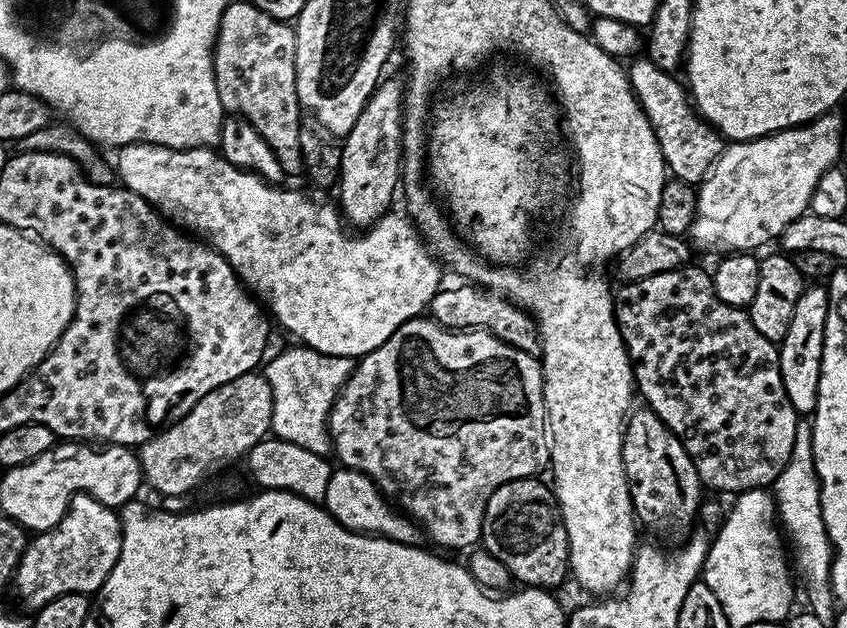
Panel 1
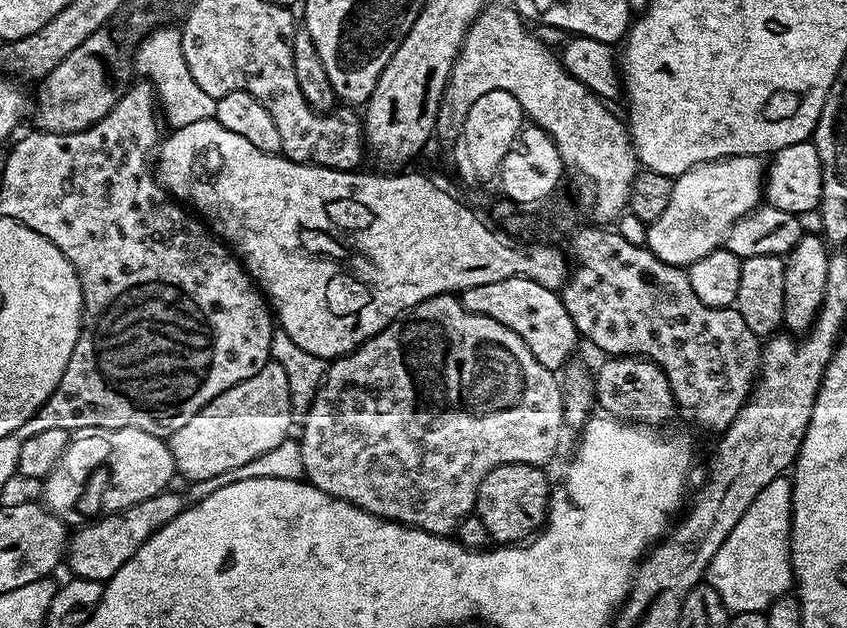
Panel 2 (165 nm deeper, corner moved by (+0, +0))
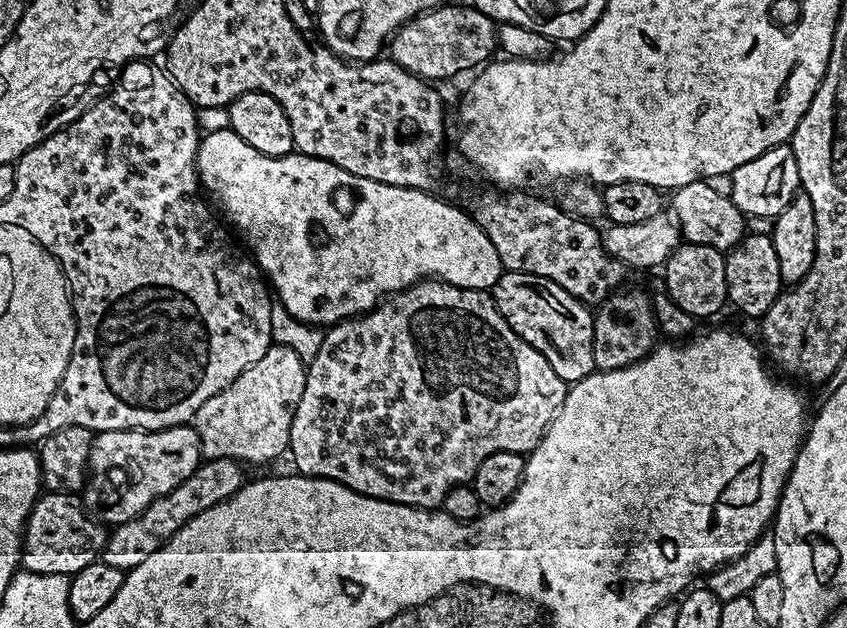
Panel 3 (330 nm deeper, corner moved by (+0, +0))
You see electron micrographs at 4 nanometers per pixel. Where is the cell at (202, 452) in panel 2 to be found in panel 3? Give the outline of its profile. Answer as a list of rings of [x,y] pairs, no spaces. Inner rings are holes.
[[[273,343],[272,347],[258,358],[230,386],[226,386],[218,394],[206,398],[197,410],[194,420],[198,425],[196,433],[200,441],[200,450],[204,460],[230,458],[245,465],[264,464],[267,460],[276,460],[289,451],[290,426],[294,422],[294,410],[298,410],[298,402],[302,402],[302,390],[306,386],[306,363],[292,349]]]

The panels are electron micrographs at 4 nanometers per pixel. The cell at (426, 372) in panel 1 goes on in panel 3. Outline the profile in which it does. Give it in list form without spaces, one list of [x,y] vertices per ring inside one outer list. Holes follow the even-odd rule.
[[[421,278],[418,283],[411,284],[409,288],[403,288],[401,292],[393,292],[391,296],[380,301],[370,312],[365,312],[362,316],[354,316],[351,320],[342,320],[338,324],[333,324],[324,333],[324,341],[318,350],[315,358],[307,365],[306,386],[302,390],[302,402],[298,402],[298,410],[294,410],[294,422],[290,426],[290,457],[296,463],[295,471],[301,476],[317,476],[323,480],[333,480],[342,486],[346,486],[350,490],[354,490],[358,494],[366,494],[370,498],[378,498],[386,502],[394,502],[395,504],[405,504],[406,506],[414,506],[415,508],[427,508],[436,510],[443,505],[446,494],[454,486],[459,484],[468,484],[474,478],[474,474],[478,470],[478,466],[482,462],[482,458],[490,458],[490,454],[498,454],[499,452],[519,452],[527,454],[532,452],[538,446],[538,442],[544,436],[548,424],[556,416],[557,410],[562,406],[562,402],[566,398],[569,385],[564,383],[562,378],[558,378],[558,374],[554,374],[550,362],[546,362],[546,358],[542,358],[542,354],[538,354],[538,350],[534,350],[534,346],[530,346],[524,341],[519,334],[506,322],[506,318],[502,318],[502,314],[496,309],[496,300],[493,299],[487,291],[478,288],[463,288],[462,286],[454,286],[446,283],[445,280],[434,280],[431,278]]]

